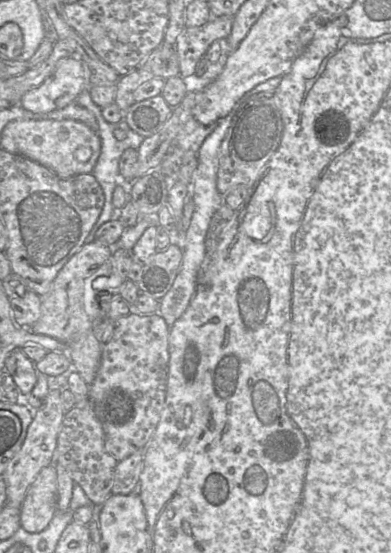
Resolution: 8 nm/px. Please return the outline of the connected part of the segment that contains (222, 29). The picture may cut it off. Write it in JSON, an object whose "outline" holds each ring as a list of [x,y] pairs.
{"outline":[[[230,16],[211,17],[202,26],[185,28],[182,31],[175,45],[179,76],[185,78],[194,74],[197,62],[205,55],[210,44],[228,38],[232,21]]]}

